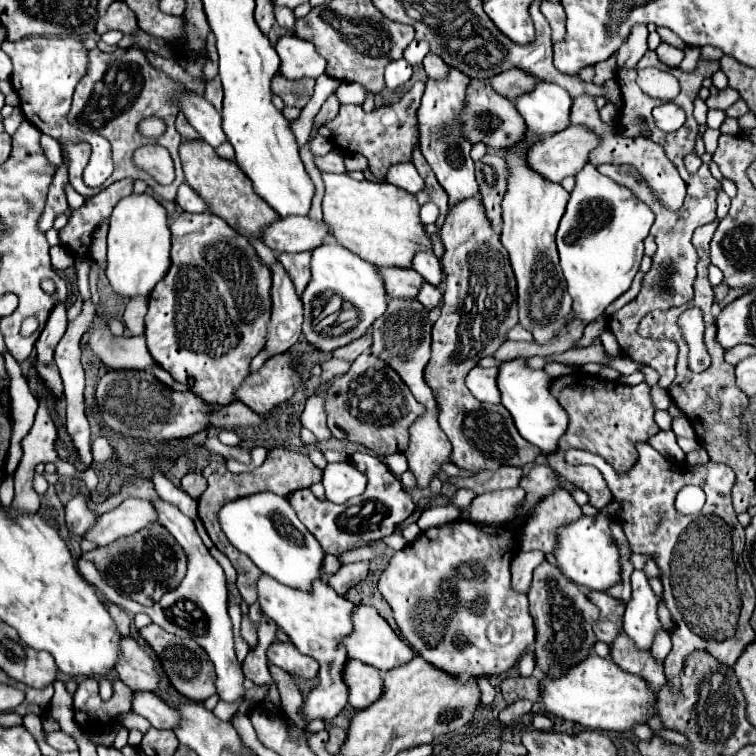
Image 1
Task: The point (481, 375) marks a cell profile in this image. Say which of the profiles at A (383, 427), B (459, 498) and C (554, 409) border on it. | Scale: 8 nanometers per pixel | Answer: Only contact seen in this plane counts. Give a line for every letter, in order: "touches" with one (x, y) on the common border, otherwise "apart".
A: apart
B: apart
C: touches (498, 386)

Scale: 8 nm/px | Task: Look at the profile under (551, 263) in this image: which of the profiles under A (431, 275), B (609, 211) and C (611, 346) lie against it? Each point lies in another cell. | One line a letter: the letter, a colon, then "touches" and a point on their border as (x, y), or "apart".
A: apart
B: touches (558, 254)
C: apart

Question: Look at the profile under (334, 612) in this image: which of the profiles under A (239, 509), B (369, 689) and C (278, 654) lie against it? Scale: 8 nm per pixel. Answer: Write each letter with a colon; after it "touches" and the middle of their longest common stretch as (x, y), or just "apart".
A: touches (289, 585)
B: touches (346, 682)
C: touches (307, 655)

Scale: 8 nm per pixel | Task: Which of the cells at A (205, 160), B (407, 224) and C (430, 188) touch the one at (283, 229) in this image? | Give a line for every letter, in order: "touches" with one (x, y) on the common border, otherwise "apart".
A: touches (268, 225)
B: touches (329, 228)
C: apart

